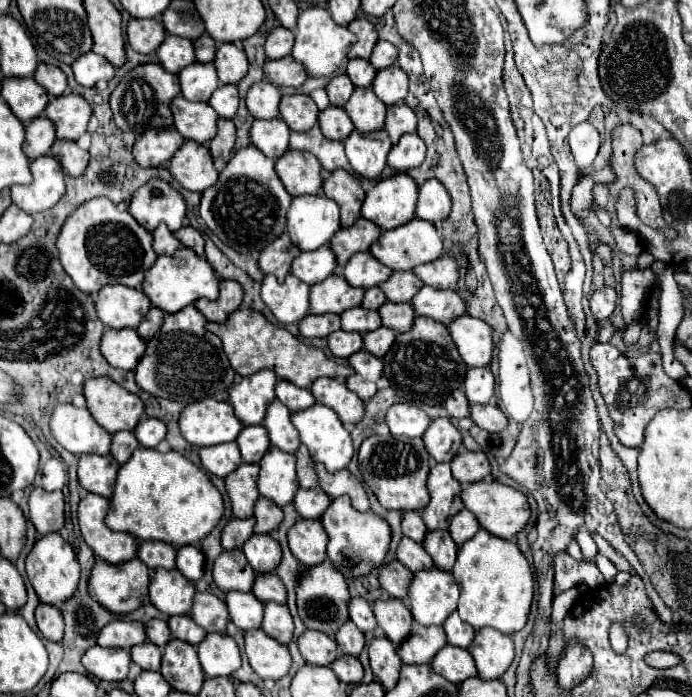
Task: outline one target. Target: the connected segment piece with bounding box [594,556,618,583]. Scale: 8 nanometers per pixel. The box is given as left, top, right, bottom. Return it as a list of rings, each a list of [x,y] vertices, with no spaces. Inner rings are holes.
[[[596,556],[594,563],[603,574],[607,583],[610,583],[614,580],[618,570],[606,557]]]

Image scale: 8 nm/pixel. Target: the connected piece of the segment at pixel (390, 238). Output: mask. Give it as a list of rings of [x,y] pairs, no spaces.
[[[413,218],[409,224],[401,224],[401,228],[383,232],[383,236],[371,244],[369,252],[391,270],[413,270],[419,264],[443,256],[443,246],[431,222]]]

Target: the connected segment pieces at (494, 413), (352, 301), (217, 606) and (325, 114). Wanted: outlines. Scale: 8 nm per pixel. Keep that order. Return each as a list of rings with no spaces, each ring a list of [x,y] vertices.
[[[471,404],[471,420],[487,432],[501,432],[507,428],[507,416],[497,404]]]
[[[333,274],[325,278],[323,282],[317,282],[311,286],[309,292],[309,308],[313,314],[341,314],[353,306],[361,306],[365,290],[353,288],[347,284],[347,280],[339,274]]]
[[[197,592],[191,608],[191,618],[205,632],[225,632],[225,626],[229,622],[225,602],[211,592]]]
[[[329,106],[319,112],[319,126],[323,136],[329,140],[345,140],[355,130],[347,112],[337,106]]]

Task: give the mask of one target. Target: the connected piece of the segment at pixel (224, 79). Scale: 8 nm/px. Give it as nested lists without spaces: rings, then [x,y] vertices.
[[[219,44],[213,64],[221,84],[237,84],[249,68],[245,52],[239,50],[235,44]]]

